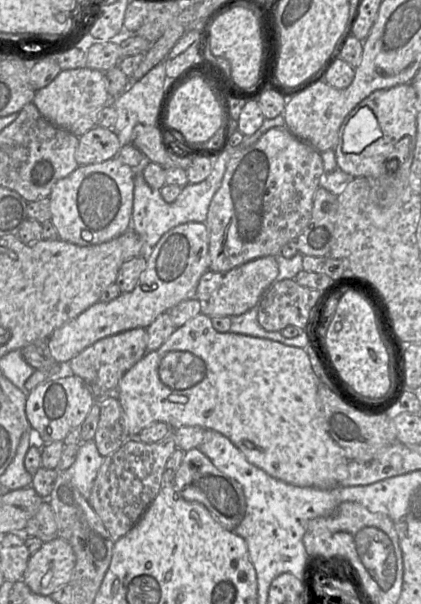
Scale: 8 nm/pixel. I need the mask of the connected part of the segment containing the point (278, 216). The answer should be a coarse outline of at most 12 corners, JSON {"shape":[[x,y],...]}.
{"shape":[[274,127],[233,148],[209,270],[276,256],[309,223],[321,153]]}

